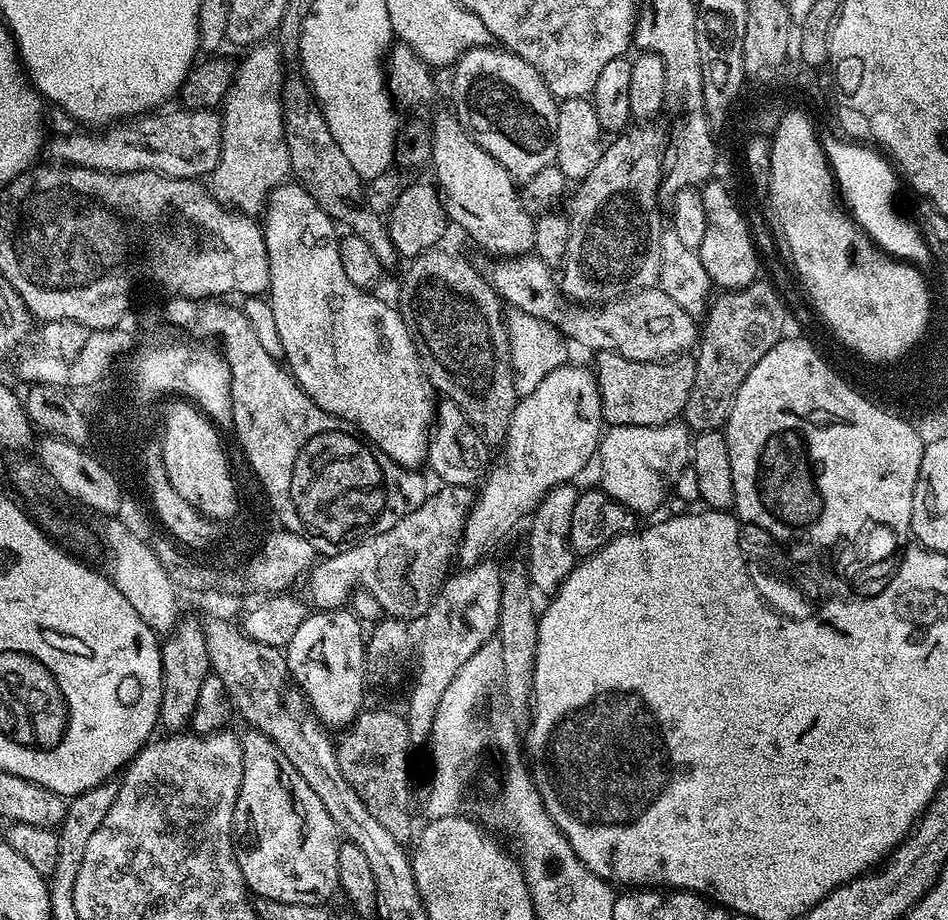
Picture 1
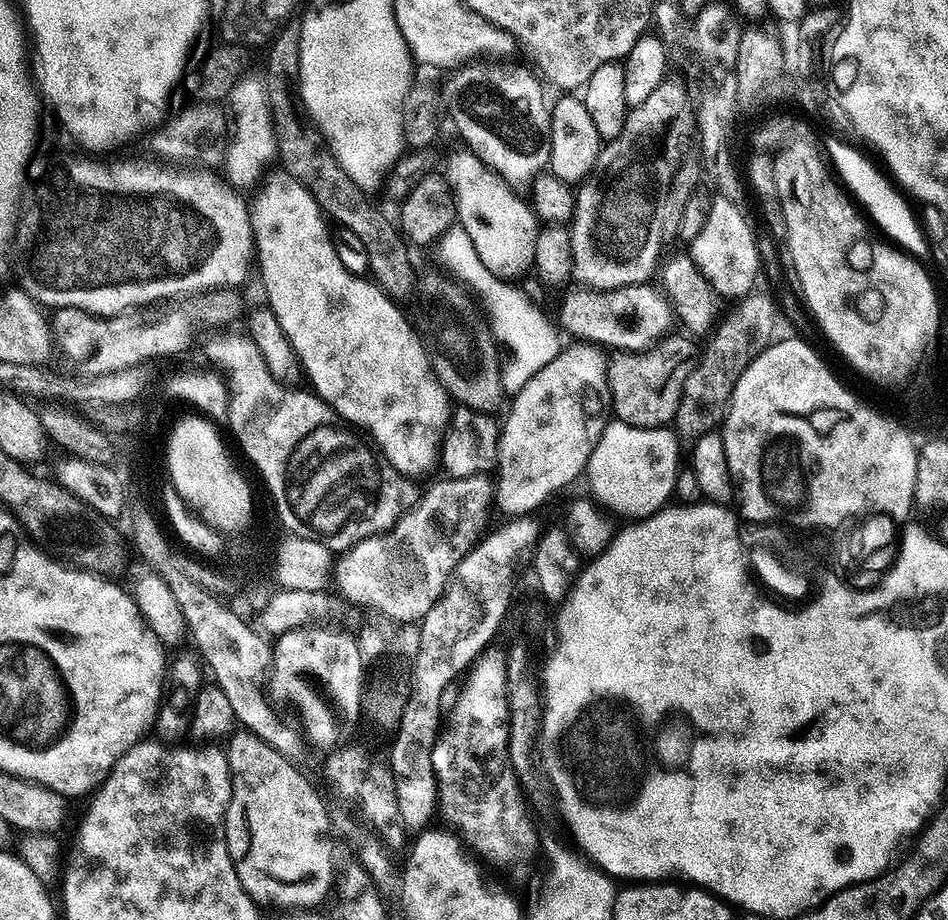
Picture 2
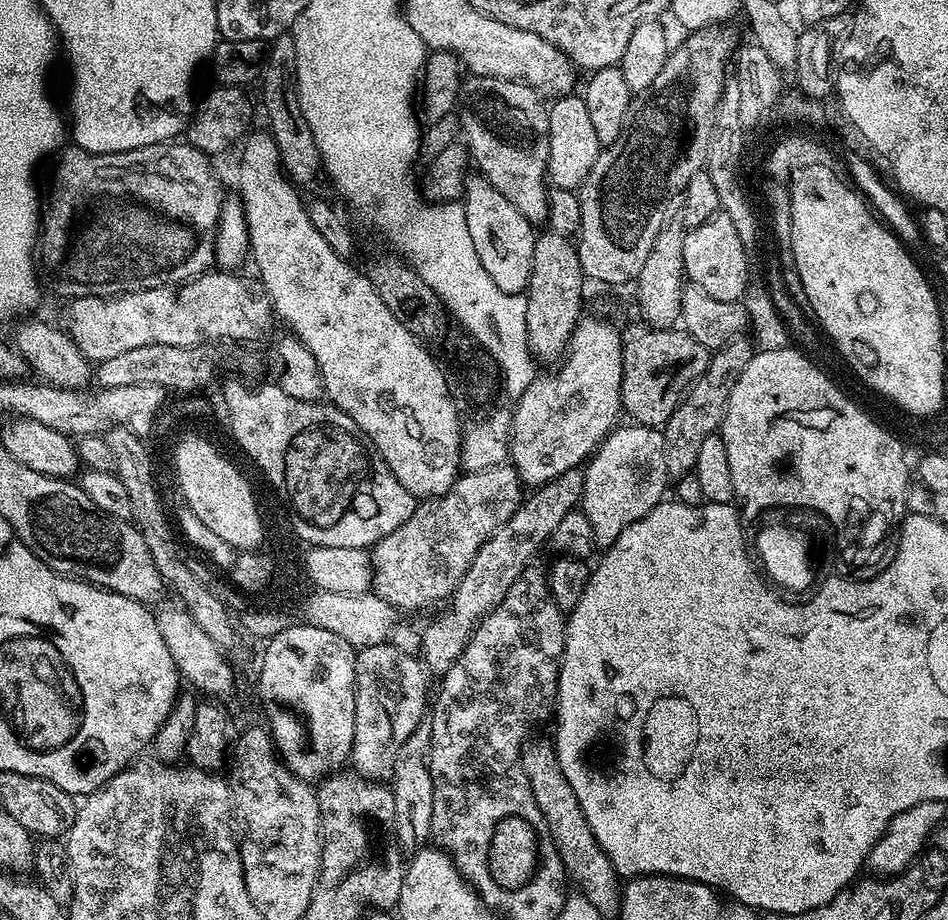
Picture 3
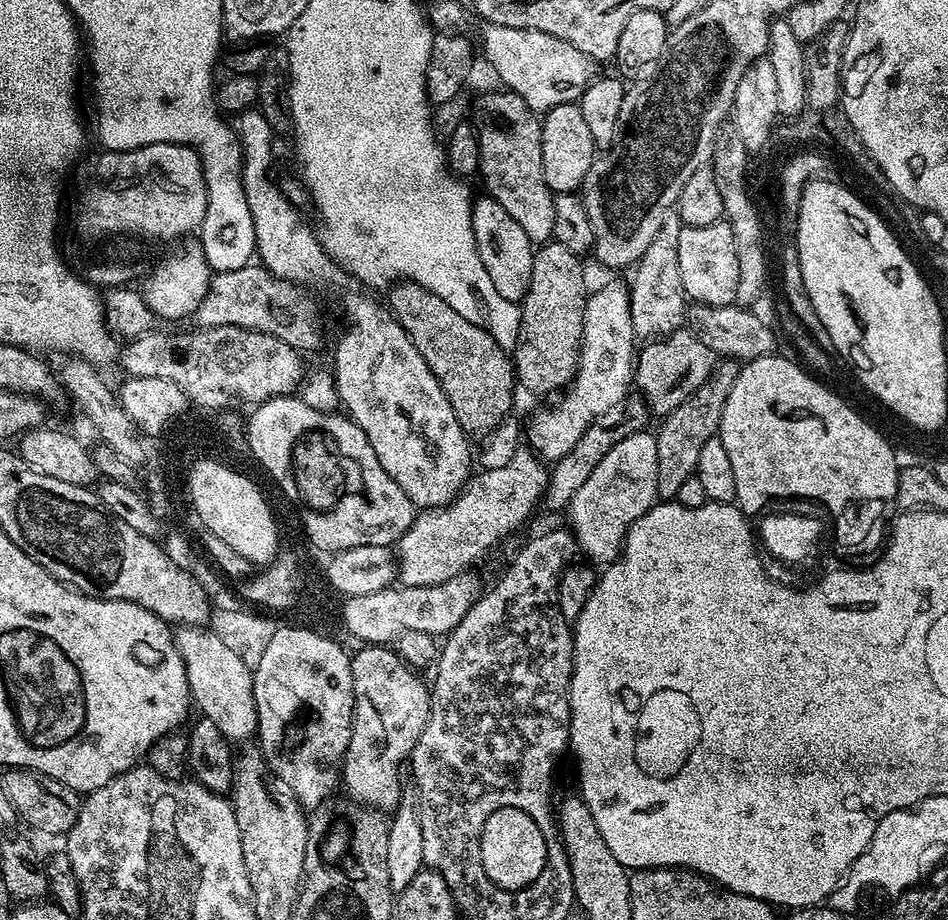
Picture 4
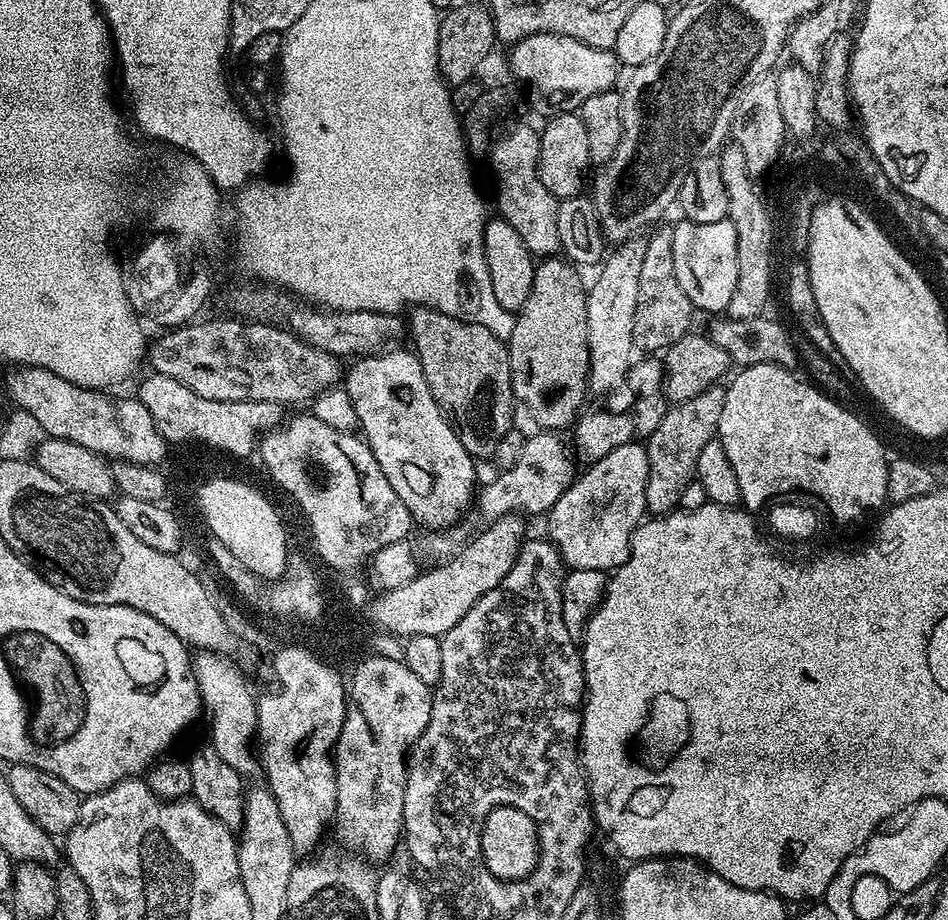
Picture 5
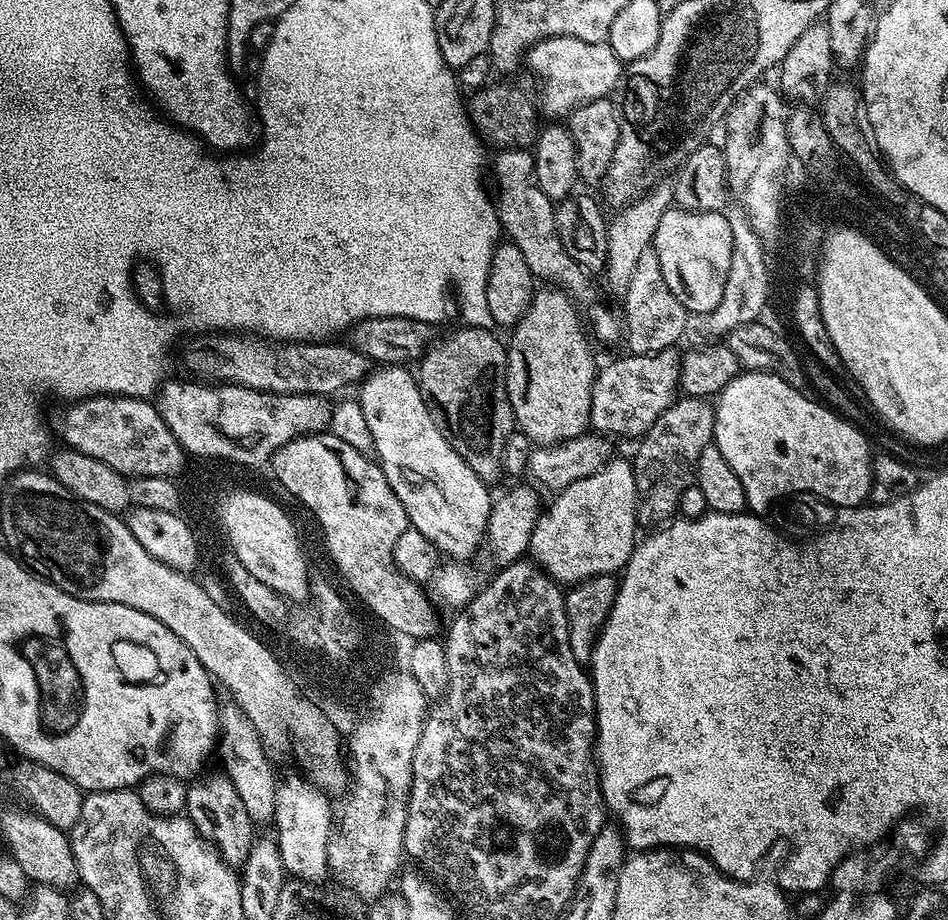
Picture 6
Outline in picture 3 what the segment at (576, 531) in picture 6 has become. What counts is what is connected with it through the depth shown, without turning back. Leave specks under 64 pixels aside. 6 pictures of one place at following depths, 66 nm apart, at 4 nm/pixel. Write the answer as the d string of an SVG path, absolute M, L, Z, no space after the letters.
M625 424L607 434L589 459L584 475L581 511L590 519L593 541L607 548L626 526L641 520L663 501L667 482L665 438L663 431L644 425Z

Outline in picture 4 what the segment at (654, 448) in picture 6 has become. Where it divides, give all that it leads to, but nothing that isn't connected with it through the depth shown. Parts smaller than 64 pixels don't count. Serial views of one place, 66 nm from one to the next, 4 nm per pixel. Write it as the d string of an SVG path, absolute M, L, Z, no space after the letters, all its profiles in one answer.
M721 359L710 378L706 378L706 382L702 382L702 386L698 386L698 390L682 402L682 406L659 421L660 432L655 433L658 462L656 495L661 501L668 502L675 498L682 482L694 475L703 444L719 433L722 410L740 370L741 365L737 361Z

